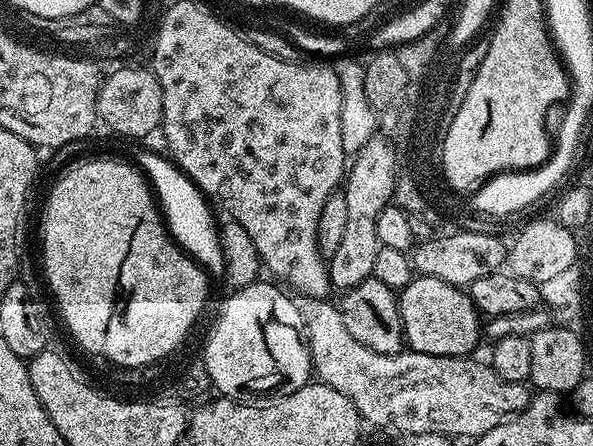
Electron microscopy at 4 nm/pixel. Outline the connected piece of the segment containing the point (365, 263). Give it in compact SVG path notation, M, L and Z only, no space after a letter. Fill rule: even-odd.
M381 135L373 136L366 145L352 158L347 169L347 176L343 182L343 195L347 199L347 227L343 234L343 240L339 243L339 251L335 255L327 258L329 266L329 284L334 290L348 291L354 289L359 283L363 283L373 276L375 267L375 251L382 247L381 240L377 237L375 223L379 211L387 207L393 200L393 192L397 189L397 155L398 150L393 150L393 145L389 141L384 141Z

